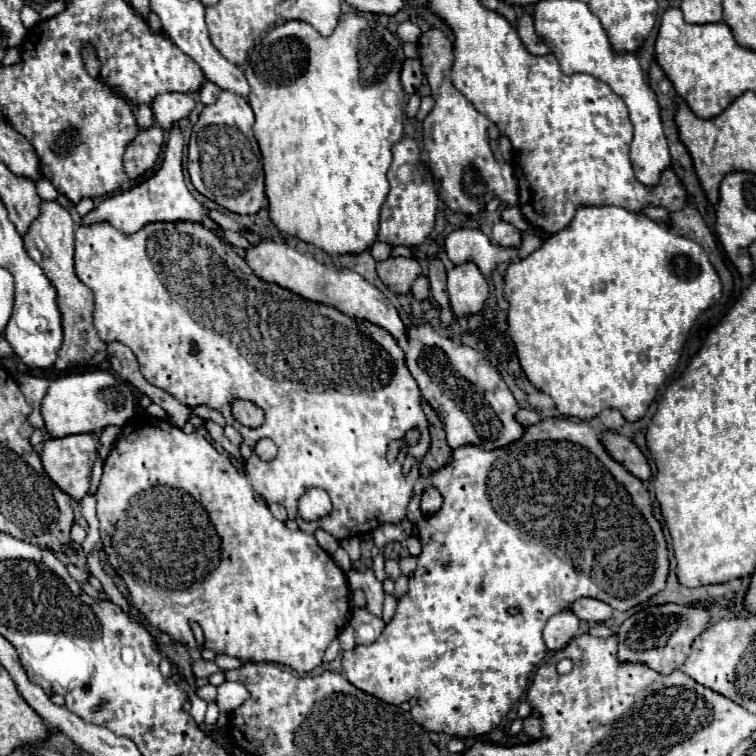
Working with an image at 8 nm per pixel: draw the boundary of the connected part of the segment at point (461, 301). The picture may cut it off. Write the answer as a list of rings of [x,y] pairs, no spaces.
[[[467,261],[447,271],[447,293],[451,311],[457,317],[473,315],[481,311],[489,295],[489,285],[479,267],[473,261]]]

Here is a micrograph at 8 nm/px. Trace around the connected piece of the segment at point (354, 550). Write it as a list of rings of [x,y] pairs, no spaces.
[[[347,537],[347,539],[343,539],[341,547],[349,553],[351,561],[357,561],[361,557],[361,553],[359,553],[359,537]]]

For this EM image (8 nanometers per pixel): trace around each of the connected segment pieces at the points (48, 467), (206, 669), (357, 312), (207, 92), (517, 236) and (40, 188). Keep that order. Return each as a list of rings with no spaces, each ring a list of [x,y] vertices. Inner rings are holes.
[[[77,433],[77,435],[67,435],[67,437],[57,437],[57,439],[47,439],[43,443],[41,451],[41,461],[45,473],[51,477],[51,481],[69,497],[81,501],[87,491],[89,491],[89,481],[91,481],[91,469],[97,459],[97,449],[89,433]]]
[[[201,659],[201,661],[195,661],[195,663],[193,663],[193,673],[195,673],[197,677],[209,677],[209,675],[219,673],[219,671],[221,671],[221,669],[219,669],[213,661]]]
[[[261,241],[259,245],[247,249],[245,257],[247,257],[247,265],[251,265],[251,269],[255,271],[257,277],[261,277],[265,281],[275,281],[277,285],[283,285],[285,289],[291,289],[293,293],[297,293],[309,301],[317,301],[317,303],[335,307],[337,311],[341,311],[347,317],[369,321],[369,323],[389,331],[395,339],[407,341],[409,325],[405,325],[401,321],[393,303],[377,287],[373,287],[369,281],[365,281],[359,273],[355,273],[351,269],[339,271],[333,267],[327,267],[327,265],[315,261],[313,257],[303,255],[285,243],[275,243],[275,241]]]
[[[207,81],[207,83],[203,85],[203,89],[199,91],[199,99],[201,99],[203,105],[211,105],[211,103],[219,97],[219,93],[221,93],[221,89],[219,89],[215,83]]]
[[[499,221],[493,225],[493,241],[501,247],[517,247],[521,243],[521,231],[511,223]]]
[[[47,179],[35,181],[35,189],[37,189],[37,193],[39,193],[41,199],[57,199],[57,195],[59,195],[57,189]]]

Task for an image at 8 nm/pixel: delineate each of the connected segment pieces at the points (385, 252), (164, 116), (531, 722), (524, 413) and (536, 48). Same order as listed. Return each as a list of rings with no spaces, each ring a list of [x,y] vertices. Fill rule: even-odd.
[[[375,241],[373,247],[371,247],[371,253],[373,253],[373,257],[375,257],[377,261],[385,261],[385,259],[391,255],[391,251],[393,251],[393,245],[383,243],[383,241]]]
[[[163,93],[151,105],[155,121],[163,129],[171,129],[179,119],[187,117],[193,111],[193,107],[195,107],[195,97],[183,93]]]
[[[527,717],[527,719],[523,719],[523,731],[533,739],[533,741],[537,741],[537,739],[541,739],[541,721],[537,719],[537,717]]]
[[[521,409],[521,411],[517,413],[517,417],[519,417],[519,423],[525,425],[525,427],[535,425],[535,423],[541,421],[541,415],[539,415],[535,409]]]
[[[523,15],[519,21],[517,21],[517,31],[519,31],[519,37],[521,41],[525,43],[527,51],[533,53],[533,55],[545,55],[549,51],[549,47],[541,41],[541,37],[535,33],[535,25],[533,25],[533,17],[531,15]]]

